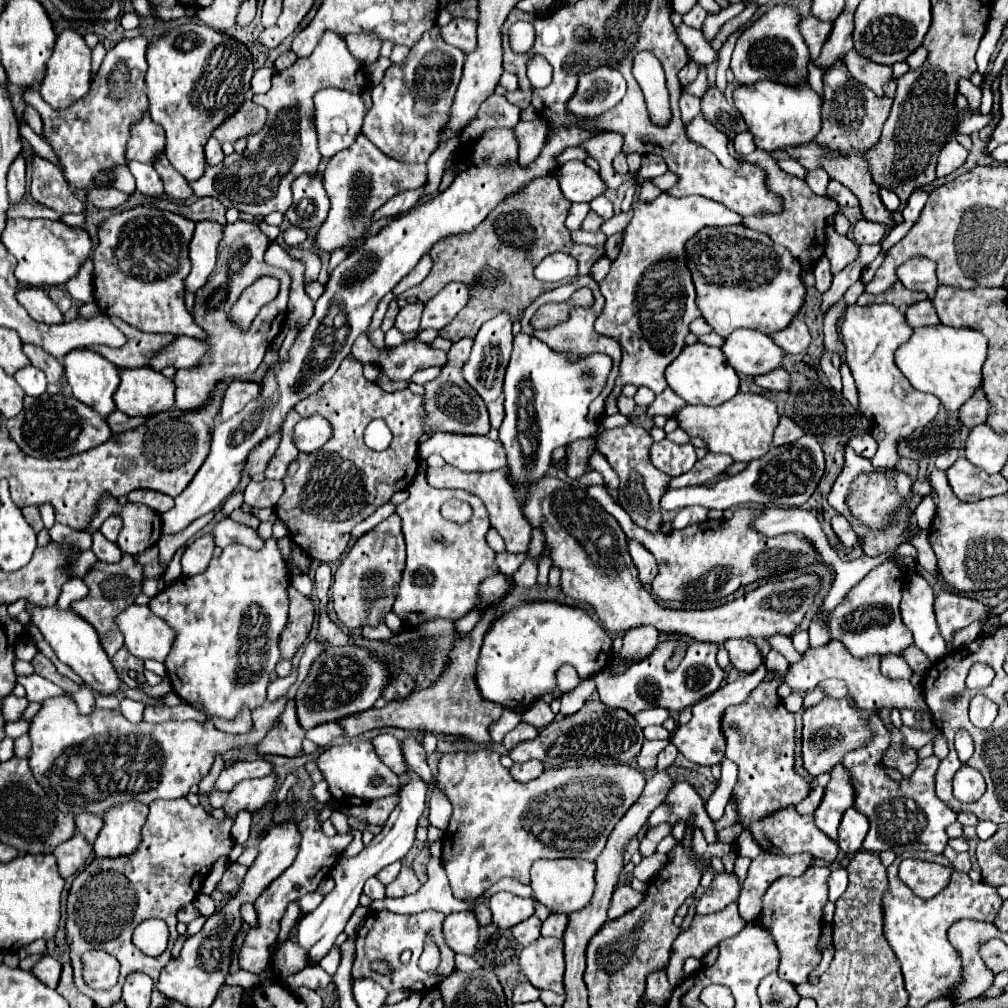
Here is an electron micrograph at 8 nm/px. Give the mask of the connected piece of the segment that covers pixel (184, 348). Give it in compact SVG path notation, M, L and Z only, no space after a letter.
M180 337L176 339L176 345L168 349L168 353L160 353L156 361L152 361L152 367L158 371L166 365L172 365L176 369L194 369L200 365L202 357L210 353L210 345L206 341L198 341L192 337Z

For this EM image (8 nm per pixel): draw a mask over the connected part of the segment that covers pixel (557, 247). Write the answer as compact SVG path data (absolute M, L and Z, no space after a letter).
M556 175L532 181L532 185L524 189L524 193L516 193L516 197L502 201L486 217L486 221L480 223L480 229L476 229L476 233L468 233L466 237L452 237L452 241L440 241L440 245L434 245L432 271L420 285L412 287L408 295L418 297L420 301L428 301L452 281L468 285L468 305L450 325L440 331L440 337L448 337L452 341L458 341L462 337L474 337L482 323L504 311L512 317L512 323L520 321L526 307L530 307L536 297L552 289L552 285L542 283L534 277L536 265L546 255L564 251L576 257L580 265L580 275L588 275L592 263L604 255L604 247L576 247L572 243L570 233L564 227L568 209L570 201L564 199L564 195L560 193Z

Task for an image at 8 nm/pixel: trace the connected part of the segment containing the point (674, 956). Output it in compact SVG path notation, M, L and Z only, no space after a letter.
M737 902L726 906L722 911L710 915L694 915L692 925L680 933L674 941L670 953L670 965L666 969L668 981L672 987L682 983L682 963L686 957L700 959L708 949L718 945L722 939L734 937L746 926L739 915Z

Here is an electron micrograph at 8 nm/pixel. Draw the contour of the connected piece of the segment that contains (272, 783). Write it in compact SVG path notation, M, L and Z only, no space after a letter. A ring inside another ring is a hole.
M276 773L262 777L262 779L242 781L240 785L236 785L236 789L232 789L228 793L228 801L224 803L224 811L228 815L232 815L232 819L236 819L236 815L240 811L254 813L258 809L264 809L272 801L276 785L278 785Z

